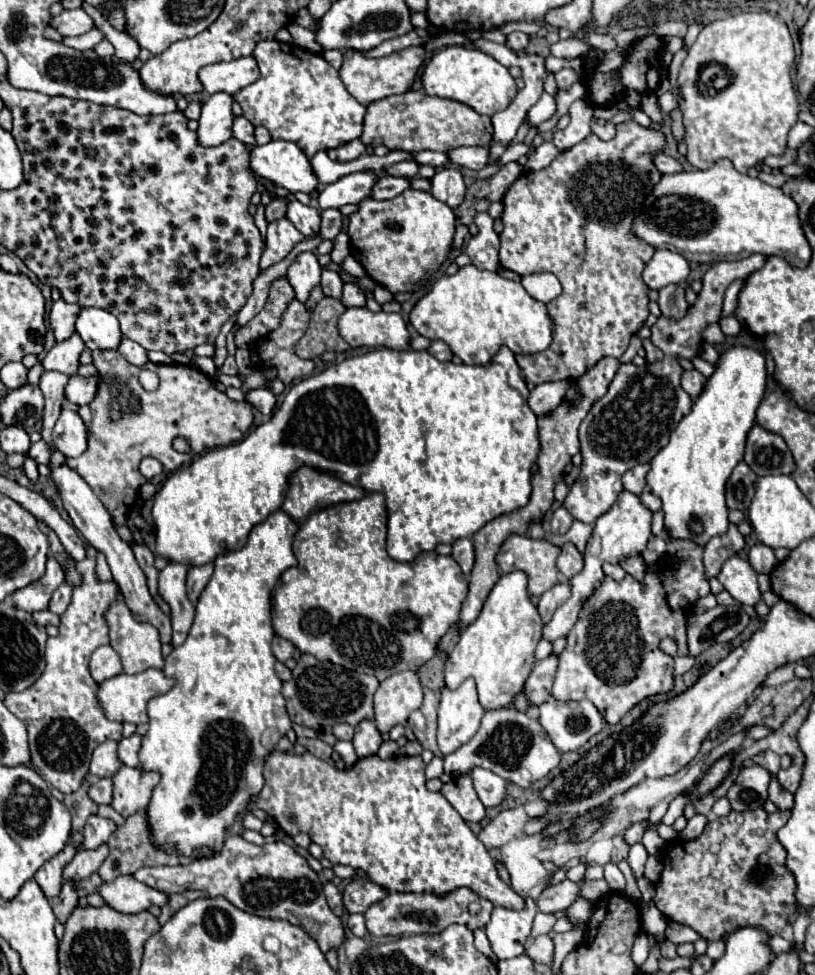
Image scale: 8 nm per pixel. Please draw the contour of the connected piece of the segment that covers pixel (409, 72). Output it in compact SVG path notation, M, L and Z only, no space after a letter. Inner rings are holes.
M410 46L398 52L392 52L382 58L368 58L360 54L358 50L344 50L344 64L340 68L340 78L346 86L346 90L364 106L370 102L382 100L392 94L404 94L410 90L410 86L416 80L416 74L420 66L424 64L424 48L422 46Z

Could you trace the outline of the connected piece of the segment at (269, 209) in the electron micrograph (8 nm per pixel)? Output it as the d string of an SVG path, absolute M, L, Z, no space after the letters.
M274 198L268 206L266 206L266 222L274 222L274 220L280 220L284 218L286 214L286 202L280 200L280 198Z

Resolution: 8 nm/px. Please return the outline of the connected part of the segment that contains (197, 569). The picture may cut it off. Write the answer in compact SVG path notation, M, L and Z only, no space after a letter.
M202 564L202 566L192 566L188 570L188 598L192 604L198 602L200 592L204 590L204 586L208 584L210 576L214 572L214 564Z

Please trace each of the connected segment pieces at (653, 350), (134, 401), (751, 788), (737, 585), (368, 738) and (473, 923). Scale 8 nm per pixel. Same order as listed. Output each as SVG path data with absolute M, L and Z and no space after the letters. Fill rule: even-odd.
M643 339L642 345L646 352L647 362L652 363L663 359L662 351L654 346L650 339Z
M92 350L92 364L98 370L98 390L88 406L78 408L88 430L88 450L78 458L68 458L66 466L84 478L116 526L126 524L138 502L140 486L148 482L138 470L142 458L152 456L160 460L164 474L170 474L180 466L190 464L196 454L242 440L252 426L252 406L248 402L230 400L216 388L214 380L198 368L148 362L144 368L156 372L160 378L160 386L154 392L148 392L138 382L142 368L132 366L120 352ZM116 408L120 410L118 418L114 418ZM176 436L190 440L190 454L180 454L172 448Z
M758 764L750 768L742 768L734 786L728 792L732 810L744 812L744 810L762 808L762 804L768 800L770 778L772 774Z
M732 556L722 564L718 580L724 590L728 590L730 596L740 604L754 606L762 598L754 568L750 568L750 562L740 556Z
M362 720L356 726L356 734L354 734L352 744L354 744L358 758L366 758L366 756L376 754L382 744L382 736L380 736L376 724L372 720Z
M460 888L450 892L448 896L434 896L434 894L402 894L402 892L390 892L382 902L370 906L366 910L366 926L368 932L376 938L382 936L408 936L408 934L442 934L450 924L464 924L468 928L484 928L490 920L490 912L492 912L492 902L476 896L472 890L468 888ZM472 902L478 902L482 906L482 910L478 912L478 916L472 916L468 906Z

